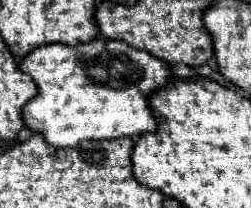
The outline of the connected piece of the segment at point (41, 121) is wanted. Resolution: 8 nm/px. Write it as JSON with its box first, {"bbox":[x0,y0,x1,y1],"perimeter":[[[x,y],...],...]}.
{"bbox":[20,38,172,148],"perimeter":[[[96,38],[88,44],[66,46],[66,44],[50,44],[28,54],[20,70],[30,74],[38,86],[38,94],[24,106],[24,122],[32,132],[44,134],[46,142],[54,144],[54,148],[76,146],[82,140],[114,140],[122,136],[142,136],[146,132],[156,132],[158,122],[150,108],[150,96],[162,88],[166,88],[172,80],[172,66],[156,56],[136,50],[126,42]]]}

